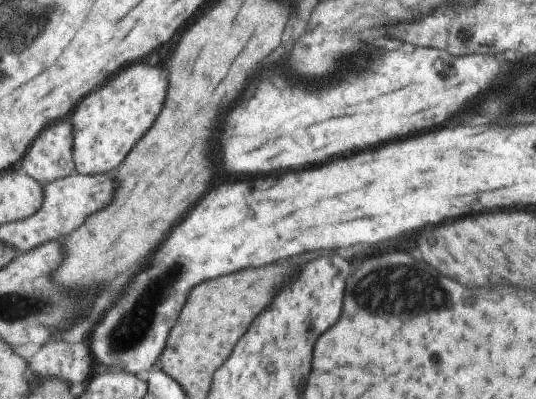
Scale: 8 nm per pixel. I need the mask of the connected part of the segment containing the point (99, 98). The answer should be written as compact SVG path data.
M135 64L117 78L111 78L109 84L95 90L73 116L75 130L75 164L81 176L107 176L115 174L117 168L127 160L133 146L145 136L145 132L157 120L165 96L167 96L167 74L159 66Z

